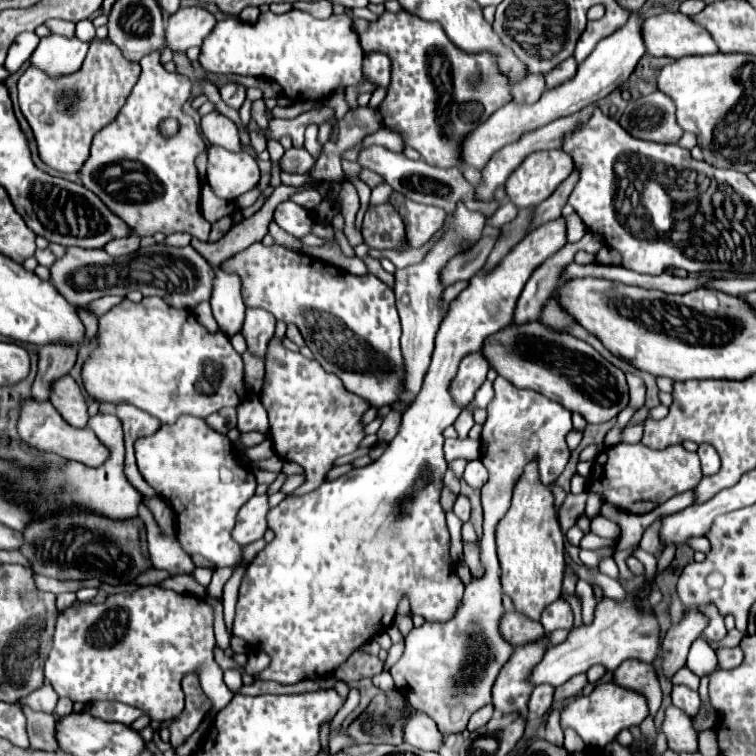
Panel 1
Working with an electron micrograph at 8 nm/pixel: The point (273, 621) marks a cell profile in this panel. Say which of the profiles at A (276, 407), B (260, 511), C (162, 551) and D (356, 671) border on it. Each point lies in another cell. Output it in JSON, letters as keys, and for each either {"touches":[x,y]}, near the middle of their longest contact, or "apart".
{"A":{"touches":[309,491]},"B":{"touches":[266,517]},"C":"apart","D":{"touches":[343,662]}}

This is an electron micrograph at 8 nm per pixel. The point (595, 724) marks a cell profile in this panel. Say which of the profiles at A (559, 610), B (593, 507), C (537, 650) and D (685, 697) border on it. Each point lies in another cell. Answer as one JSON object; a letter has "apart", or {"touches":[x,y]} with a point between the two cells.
{"A":"apart","B":"apart","C":"apart","D":"apart"}

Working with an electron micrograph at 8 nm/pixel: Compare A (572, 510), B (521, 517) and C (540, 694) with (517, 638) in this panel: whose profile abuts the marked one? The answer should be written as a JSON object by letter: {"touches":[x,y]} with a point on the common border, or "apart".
{"A":"apart","B":{"touches":[526,616]},"C":"apart"}

